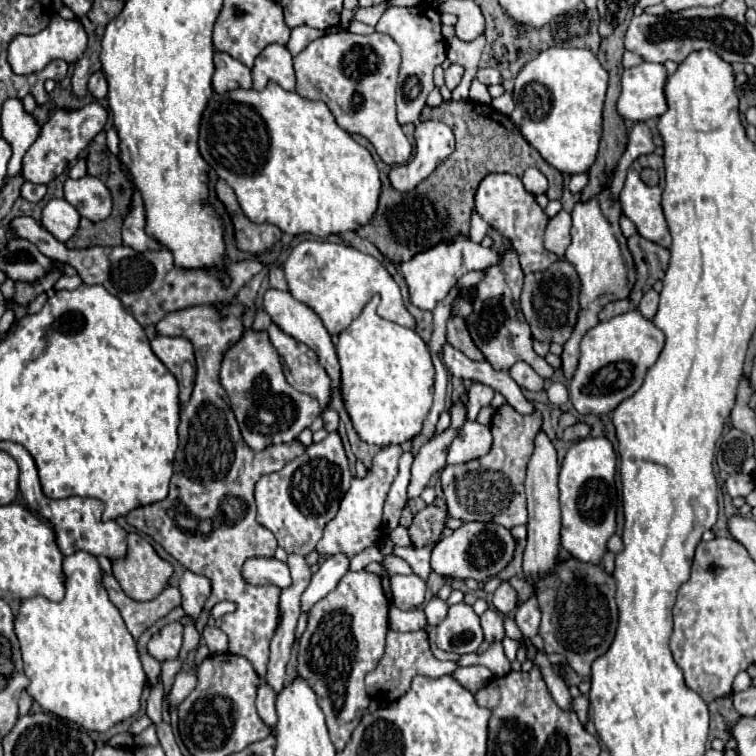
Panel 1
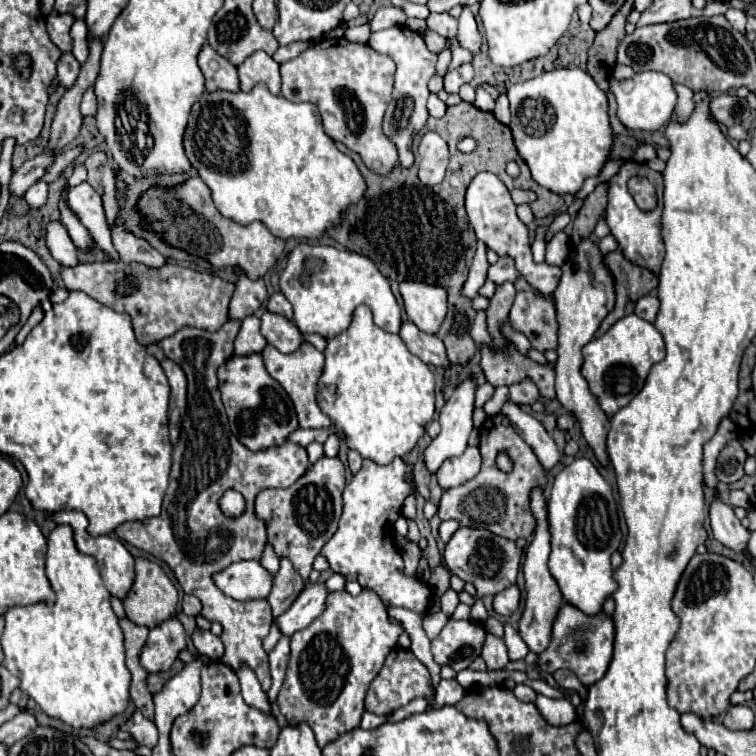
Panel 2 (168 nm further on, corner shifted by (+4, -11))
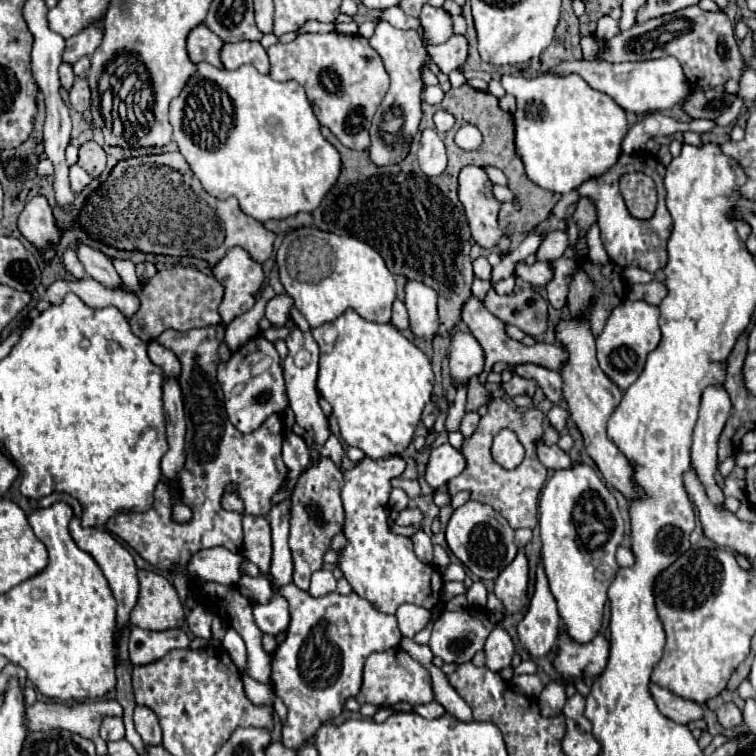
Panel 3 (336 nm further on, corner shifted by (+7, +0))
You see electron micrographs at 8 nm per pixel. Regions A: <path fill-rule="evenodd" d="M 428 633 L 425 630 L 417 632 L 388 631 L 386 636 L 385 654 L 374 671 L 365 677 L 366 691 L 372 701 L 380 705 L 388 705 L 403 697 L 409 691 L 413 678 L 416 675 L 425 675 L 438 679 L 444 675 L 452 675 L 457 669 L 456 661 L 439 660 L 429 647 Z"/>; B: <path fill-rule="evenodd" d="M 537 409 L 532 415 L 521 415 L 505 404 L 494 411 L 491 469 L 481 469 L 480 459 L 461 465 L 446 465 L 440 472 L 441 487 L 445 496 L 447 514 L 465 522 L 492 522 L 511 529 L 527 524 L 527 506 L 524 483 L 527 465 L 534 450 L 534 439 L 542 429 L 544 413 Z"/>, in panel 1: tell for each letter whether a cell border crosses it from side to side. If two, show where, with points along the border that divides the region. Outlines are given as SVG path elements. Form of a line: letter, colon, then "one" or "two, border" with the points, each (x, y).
A: one
B: one

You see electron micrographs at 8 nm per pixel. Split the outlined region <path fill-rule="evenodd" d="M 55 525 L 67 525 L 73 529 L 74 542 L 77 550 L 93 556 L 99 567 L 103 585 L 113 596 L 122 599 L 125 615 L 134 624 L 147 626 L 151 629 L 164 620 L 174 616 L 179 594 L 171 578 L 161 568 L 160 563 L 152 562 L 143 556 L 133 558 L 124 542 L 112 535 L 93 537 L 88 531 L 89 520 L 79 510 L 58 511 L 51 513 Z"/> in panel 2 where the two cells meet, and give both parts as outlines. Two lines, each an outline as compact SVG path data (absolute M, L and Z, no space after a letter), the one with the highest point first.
M79 510L58 511L51 513L50 516L55 525L67 525L73 529L74 542L77 550L82 552L82 554L95 558L105 588L107 588L113 596L123 599L131 589L133 579L135 578L134 558L131 556L132 554L129 553L129 550L125 548L124 542L120 541L120 539L113 534L97 537L90 536L88 531L89 520L87 516Z
M143 556L134 558L135 578L127 595L122 599L125 615L134 624L151 629L164 620L174 616L179 594L171 578L161 568L160 563L152 562Z

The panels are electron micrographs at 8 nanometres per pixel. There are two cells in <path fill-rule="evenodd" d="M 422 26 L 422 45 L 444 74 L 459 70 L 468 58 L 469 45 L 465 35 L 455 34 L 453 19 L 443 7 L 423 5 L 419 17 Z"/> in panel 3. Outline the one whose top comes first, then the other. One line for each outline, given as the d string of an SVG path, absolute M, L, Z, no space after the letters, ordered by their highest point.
M423 5L419 21L423 30L422 45L426 49L430 45L441 45L455 34L452 16L443 7Z
M454 34L441 45L430 45L426 50L431 61L444 74L459 70L468 58L469 45L465 35Z

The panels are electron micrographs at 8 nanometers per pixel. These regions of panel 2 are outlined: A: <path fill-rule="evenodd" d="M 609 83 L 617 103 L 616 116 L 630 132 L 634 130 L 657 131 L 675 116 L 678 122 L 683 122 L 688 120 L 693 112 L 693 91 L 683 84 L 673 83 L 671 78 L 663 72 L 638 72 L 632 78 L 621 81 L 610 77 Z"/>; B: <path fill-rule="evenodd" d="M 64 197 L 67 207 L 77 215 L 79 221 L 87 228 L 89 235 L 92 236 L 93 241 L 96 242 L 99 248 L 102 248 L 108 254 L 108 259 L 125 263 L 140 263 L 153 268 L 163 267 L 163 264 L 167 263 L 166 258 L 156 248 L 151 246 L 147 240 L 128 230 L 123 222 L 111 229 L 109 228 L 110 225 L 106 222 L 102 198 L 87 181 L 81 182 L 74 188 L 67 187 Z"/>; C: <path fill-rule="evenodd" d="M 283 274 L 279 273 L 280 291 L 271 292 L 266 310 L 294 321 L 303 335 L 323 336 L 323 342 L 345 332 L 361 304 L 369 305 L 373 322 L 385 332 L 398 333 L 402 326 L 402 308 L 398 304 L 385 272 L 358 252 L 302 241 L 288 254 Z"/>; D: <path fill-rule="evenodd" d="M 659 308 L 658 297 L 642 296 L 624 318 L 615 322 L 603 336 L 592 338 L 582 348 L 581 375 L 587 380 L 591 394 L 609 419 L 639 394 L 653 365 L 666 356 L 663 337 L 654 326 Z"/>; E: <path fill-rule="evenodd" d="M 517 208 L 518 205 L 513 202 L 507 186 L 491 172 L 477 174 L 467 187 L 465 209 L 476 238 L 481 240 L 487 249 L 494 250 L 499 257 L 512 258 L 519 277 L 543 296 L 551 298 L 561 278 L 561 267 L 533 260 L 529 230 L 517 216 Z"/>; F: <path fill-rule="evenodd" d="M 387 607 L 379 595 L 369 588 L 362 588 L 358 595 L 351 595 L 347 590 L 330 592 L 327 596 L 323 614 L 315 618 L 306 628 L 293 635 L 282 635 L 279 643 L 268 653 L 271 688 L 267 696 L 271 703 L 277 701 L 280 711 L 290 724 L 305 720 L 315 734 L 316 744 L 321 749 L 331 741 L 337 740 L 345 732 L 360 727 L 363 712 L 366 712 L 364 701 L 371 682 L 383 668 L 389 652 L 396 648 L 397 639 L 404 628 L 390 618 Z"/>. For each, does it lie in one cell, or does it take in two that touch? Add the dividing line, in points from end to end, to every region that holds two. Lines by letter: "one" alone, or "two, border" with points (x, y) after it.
A: two, border (674, 83), (672, 88), (676, 94), (673, 110), (675, 115)
B: two, border (110, 229), (111, 243), (120, 260)
C: two, border (279, 291), (290, 304), (294, 320)
D: two, border (631, 311), (642, 317), (653, 323)
E: one
F: two, border (291, 637), (287, 667), (279, 692), (276, 695), (276, 700)

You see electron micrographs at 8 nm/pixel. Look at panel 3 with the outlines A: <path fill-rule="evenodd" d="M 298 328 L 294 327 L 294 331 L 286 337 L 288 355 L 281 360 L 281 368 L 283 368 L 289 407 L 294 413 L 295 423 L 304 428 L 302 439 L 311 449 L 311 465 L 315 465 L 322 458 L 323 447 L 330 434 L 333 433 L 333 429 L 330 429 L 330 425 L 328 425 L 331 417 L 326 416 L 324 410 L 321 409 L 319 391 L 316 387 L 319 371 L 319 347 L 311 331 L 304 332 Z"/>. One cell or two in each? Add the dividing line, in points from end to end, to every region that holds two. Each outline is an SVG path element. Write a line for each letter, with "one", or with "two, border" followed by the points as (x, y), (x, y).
A: one

